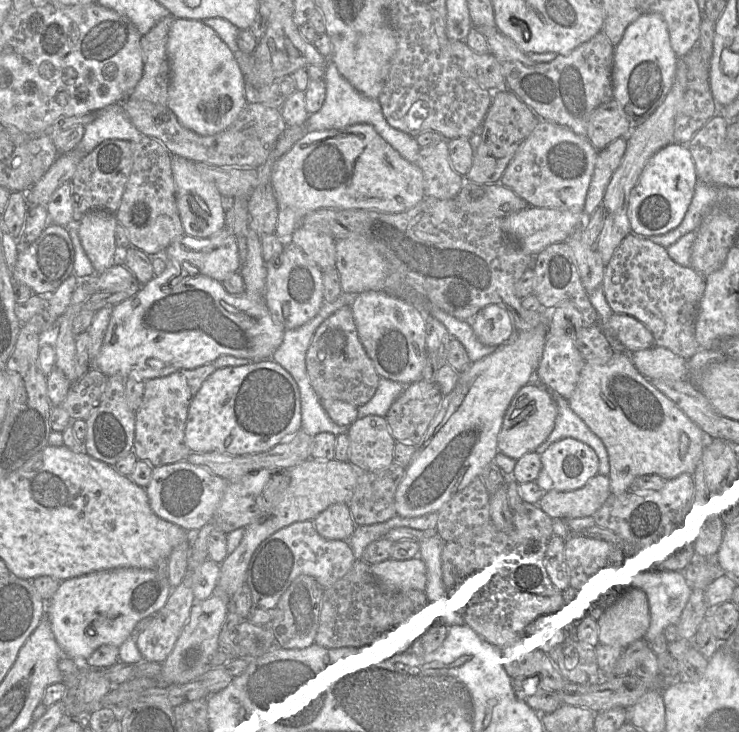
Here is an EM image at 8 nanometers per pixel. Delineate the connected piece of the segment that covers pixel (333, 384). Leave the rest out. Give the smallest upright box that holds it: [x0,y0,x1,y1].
[306,305,380,407]

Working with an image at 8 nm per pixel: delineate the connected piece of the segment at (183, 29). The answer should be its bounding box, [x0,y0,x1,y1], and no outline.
[166,19,251,136]

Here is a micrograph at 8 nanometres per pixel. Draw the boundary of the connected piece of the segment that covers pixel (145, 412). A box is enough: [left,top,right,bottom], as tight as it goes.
[133,363,216,468]

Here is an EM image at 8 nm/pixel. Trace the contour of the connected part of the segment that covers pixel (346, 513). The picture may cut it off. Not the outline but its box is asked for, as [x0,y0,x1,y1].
[313,503,357,540]

